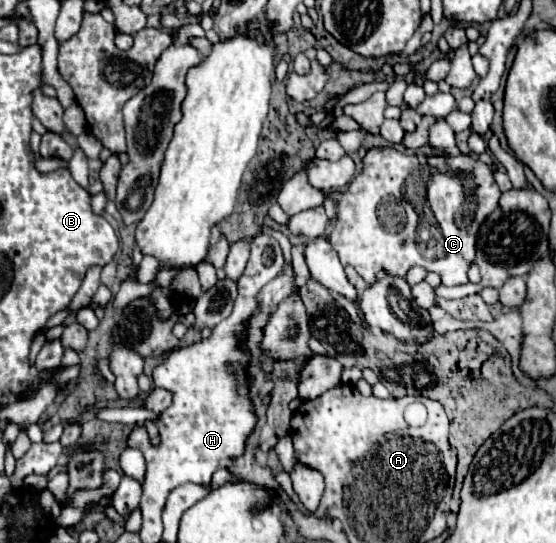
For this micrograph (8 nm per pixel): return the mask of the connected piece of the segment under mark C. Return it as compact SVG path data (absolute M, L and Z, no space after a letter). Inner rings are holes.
M374 146L370 150L366 150L364 158L362 158L362 172L356 174L350 182L350 186L346 186L346 190L342 192L320 192L316 188L312 188L308 184L306 172L300 170L294 178L290 178L284 188L278 194L278 204L282 206L282 210L290 217L300 211L315 208L318 204L324 204L324 198L330 198L334 202L336 208L336 224L332 228L330 234L330 244L334 246L334 250L340 256L340 262L346 266L354 266L356 272L368 282L374 284L378 278L378 272L384 270L392 276L406 276L406 272L412 266L422 266L428 272L436 272L442 278L444 286L458 286L458 284L466 284L468 282L468 268L470 264L476 260L476 238L478 238L478 230L482 220L486 220L486 214L490 214L496 206L498 206L498 198L500 198L500 188L494 182L494 174L492 170L480 162L478 158L470 156L470 154L458 154L458 156L416 156L398 148L388 148L388 146ZM422 166L426 166L426 170L430 172L430 182L426 184L426 200L428 206L432 210L430 214L418 214L414 210L414 204L410 204L406 200L406 196L410 194L410 178L422 178L416 172L416 168L422 170Z

